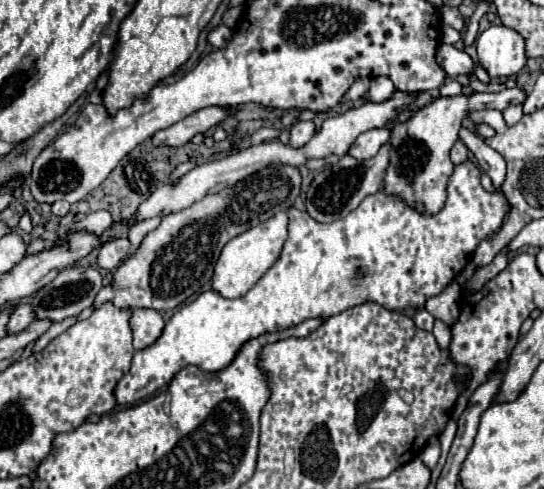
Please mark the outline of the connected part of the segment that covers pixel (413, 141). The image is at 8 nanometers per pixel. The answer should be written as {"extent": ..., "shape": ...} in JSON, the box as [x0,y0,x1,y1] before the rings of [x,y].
{"extent":[384,87,528,213],"shape":[[[520,87],[504,89],[500,93],[492,95],[472,95],[472,97],[440,97],[420,111],[406,123],[394,123],[392,125],[392,151],[390,151],[390,165],[386,169],[384,177],[384,191],[398,195],[408,205],[414,205],[422,213],[436,213],[444,207],[446,201],[446,183],[454,171],[454,165],[450,161],[450,149],[458,139],[460,121],[476,109],[506,109],[508,105],[520,105],[524,103],[528,93]]]}

